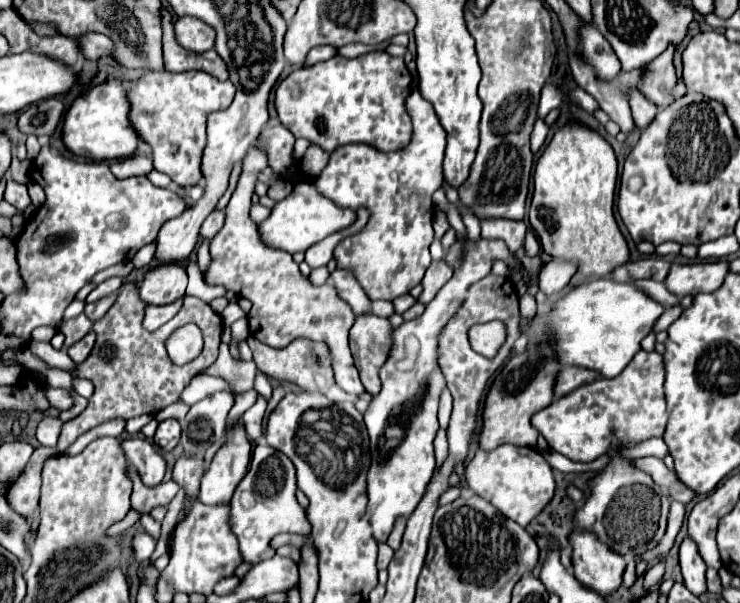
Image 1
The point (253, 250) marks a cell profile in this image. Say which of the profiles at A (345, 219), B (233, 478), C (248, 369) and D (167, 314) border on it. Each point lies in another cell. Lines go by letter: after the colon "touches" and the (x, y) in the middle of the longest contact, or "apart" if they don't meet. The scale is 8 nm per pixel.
A: touches (271, 246)
B: apart
C: apart
D: apart

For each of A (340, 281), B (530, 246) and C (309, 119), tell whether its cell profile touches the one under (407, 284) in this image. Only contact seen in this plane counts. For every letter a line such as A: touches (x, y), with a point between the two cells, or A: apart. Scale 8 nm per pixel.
A: touches (357, 281)
B: apart
C: touches (378, 149)

